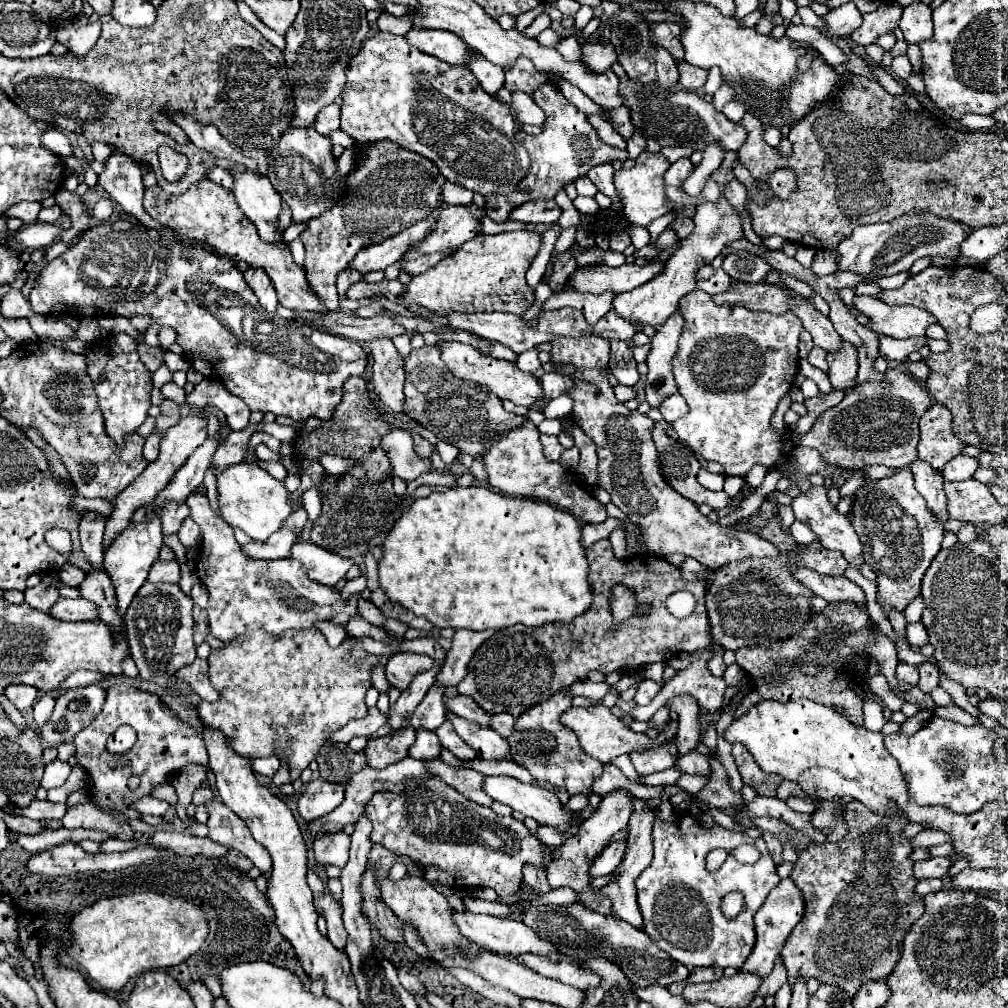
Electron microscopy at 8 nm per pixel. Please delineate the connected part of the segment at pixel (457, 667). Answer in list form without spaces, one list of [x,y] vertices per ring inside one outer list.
[[[458,629],[452,637],[452,647],[446,653],[446,661],[440,669],[440,673],[436,675],[436,683],[442,687],[454,687],[458,685],[458,681],[466,675],[466,667],[468,661],[472,657],[472,653],[480,647],[482,641],[486,641],[488,637],[492,637],[494,631],[468,631],[468,629]]]

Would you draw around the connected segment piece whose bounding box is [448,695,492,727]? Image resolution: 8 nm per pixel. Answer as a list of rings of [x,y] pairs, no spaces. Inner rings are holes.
[[[458,695],[454,699],[448,699],[448,707],[452,713],[456,713],[458,717],[464,717],[468,721],[476,721],[476,725],[484,725],[490,727],[490,715],[472,699],[466,695]]]

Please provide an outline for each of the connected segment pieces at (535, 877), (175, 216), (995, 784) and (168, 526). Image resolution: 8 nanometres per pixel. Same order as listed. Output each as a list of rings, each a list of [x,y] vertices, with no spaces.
[[[524,865],[524,881],[528,887],[536,889],[536,893],[540,893],[540,895],[546,895],[552,891],[552,887],[546,881],[546,873],[532,865]]]
[[[196,181],[188,191],[180,195],[166,195],[156,183],[154,187],[146,189],[146,213],[150,213],[162,225],[174,229],[182,241],[200,241],[200,245],[212,249],[212,253],[220,253],[224,257],[246,261],[254,267],[266,269],[278,293],[278,301],[294,313],[328,313],[326,305],[320,303],[318,297],[312,293],[304,267],[294,263],[290,245],[268,245],[266,241],[260,241],[260,235],[256,233],[252,221],[248,221],[244,213],[240,213],[240,207],[236,205],[232,193],[226,191],[222,185],[216,185],[212,181]]]
[[[934,715],[916,735],[906,737],[906,735],[888,735],[886,737],[886,749],[890,755],[900,763],[900,771],[904,779],[908,781],[910,787],[910,797],[918,805],[944,805],[954,813],[974,813],[982,809],[986,803],[1002,795],[1004,785],[996,779],[996,768],[998,770],[999,761],[994,755],[994,745],[996,745],[996,731],[990,727],[984,727],[982,723],[976,723],[972,727],[964,727],[960,723],[940,719]]]
[[[168,501],[168,505],[164,505],[164,509],[160,511],[164,535],[178,533],[182,521],[184,521],[188,515],[190,515],[190,513],[188,513],[186,501],[182,501],[182,503],[178,503],[178,501]]]

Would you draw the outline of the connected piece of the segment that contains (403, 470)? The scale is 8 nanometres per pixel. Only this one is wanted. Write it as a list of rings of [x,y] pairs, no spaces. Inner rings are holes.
[[[396,429],[382,437],[382,445],[388,451],[390,463],[394,467],[394,475],[398,475],[402,481],[410,483],[418,479],[424,473],[430,473],[432,463],[430,459],[422,459],[416,455],[412,447],[412,435],[404,429]]]

